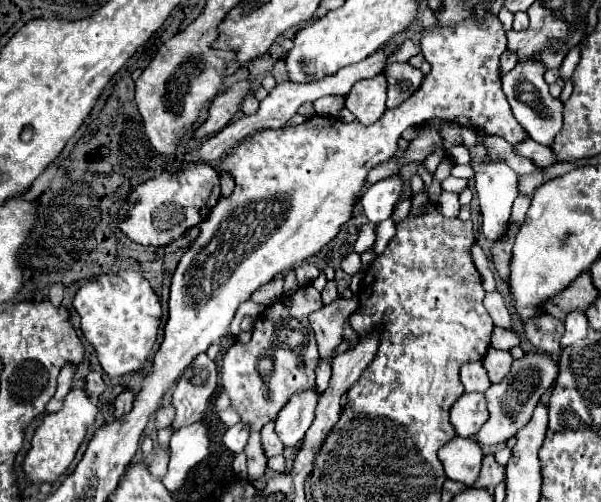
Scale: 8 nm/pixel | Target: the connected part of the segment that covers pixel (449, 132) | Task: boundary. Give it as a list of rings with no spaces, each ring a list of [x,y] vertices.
[[[455,123],[445,124],[439,129],[440,135],[442,136],[444,147],[446,150],[456,145],[462,144],[460,126]]]

